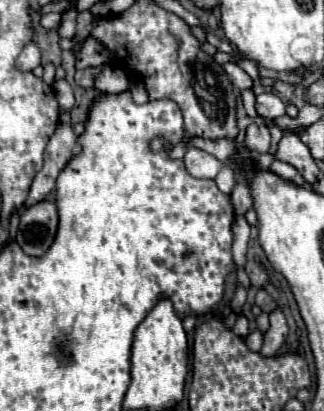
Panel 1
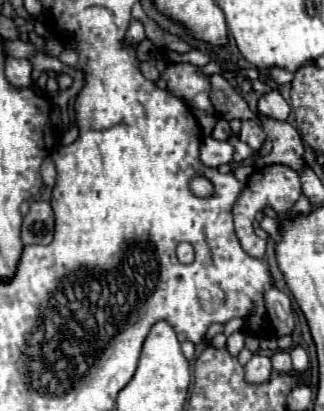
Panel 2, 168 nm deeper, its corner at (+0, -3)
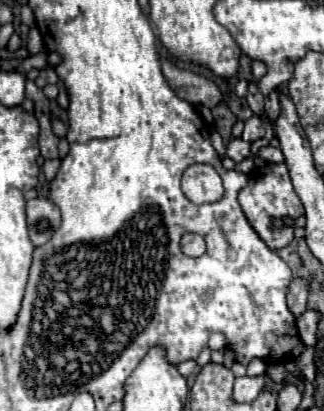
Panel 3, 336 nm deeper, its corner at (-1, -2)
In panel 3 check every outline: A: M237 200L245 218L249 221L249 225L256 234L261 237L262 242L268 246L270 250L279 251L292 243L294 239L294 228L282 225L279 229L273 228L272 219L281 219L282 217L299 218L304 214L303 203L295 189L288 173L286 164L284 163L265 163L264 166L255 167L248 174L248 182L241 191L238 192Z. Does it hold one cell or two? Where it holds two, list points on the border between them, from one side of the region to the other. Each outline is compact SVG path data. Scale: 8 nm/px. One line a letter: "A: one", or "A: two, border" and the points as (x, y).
A: one

